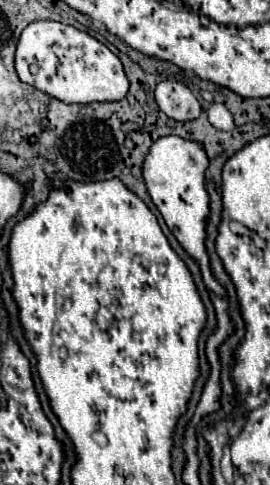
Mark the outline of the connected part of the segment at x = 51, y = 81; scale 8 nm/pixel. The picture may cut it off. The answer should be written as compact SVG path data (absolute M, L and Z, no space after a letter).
M34 21L22 31L16 49L16 71L24 83L64 103L120 101L130 89L120 59L104 43L58 21Z

